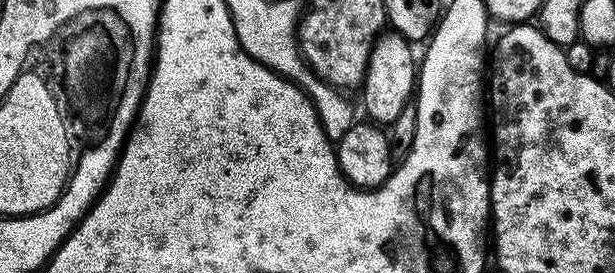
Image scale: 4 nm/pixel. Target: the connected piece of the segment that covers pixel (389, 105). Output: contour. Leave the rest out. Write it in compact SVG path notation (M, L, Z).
M385 31L372 44L368 66L364 72L362 90L364 89L364 113L369 122L381 127L391 126L402 107L406 107L414 97L418 85L418 57L412 54L413 46L401 33Z

